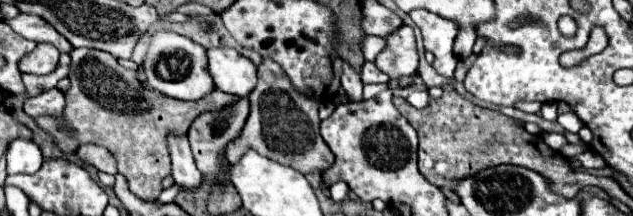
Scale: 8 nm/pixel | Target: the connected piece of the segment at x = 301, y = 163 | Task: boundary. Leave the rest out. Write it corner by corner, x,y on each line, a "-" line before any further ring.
270,59
262,61
262,65
258,67
258,85
248,95
248,99
250,115
246,119
246,125
240,137
226,145
226,159
230,165
236,165
242,159
242,153
246,153
246,149
254,149
256,153
262,153
272,161
294,167
304,175
312,171
324,171
334,163
334,153
330,153
330,147
322,141
318,133
318,103
300,95
292,87
278,63

